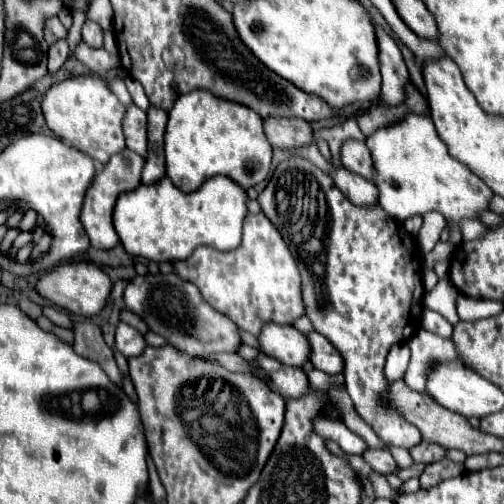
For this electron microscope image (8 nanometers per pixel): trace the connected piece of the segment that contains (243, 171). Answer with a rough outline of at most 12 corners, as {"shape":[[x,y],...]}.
{"shape":[[208,91],[180,95],[166,175],[192,191],[212,175],[266,179],[256,111]]}

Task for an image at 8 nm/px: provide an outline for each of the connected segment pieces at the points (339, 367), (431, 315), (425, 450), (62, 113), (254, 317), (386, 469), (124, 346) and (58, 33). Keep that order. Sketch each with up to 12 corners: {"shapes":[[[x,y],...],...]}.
{"shapes":[[[308,333],[312,365],[324,373],[344,371],[344,357],[320,333]],[[424,309],[422,327],[452,337],[454,327],[440,313]],[[422,441],[410,449],[412,459],[424,465],[444,459],[438,443]],[[94,75],[44,95],[48,127],[100,163],[122,149],[126,105]],[[264,213],[242,245],[172,261],[256,337],[306,313],[300,271]],[[372,449],[362,453],[374,471],[388,475],[396,469],[388,449]],[[120,321],[114,349],[124,357],[144,351],[142,333]],[[56,17],[44,27],[48,43],[66,39],[68,31]]]}

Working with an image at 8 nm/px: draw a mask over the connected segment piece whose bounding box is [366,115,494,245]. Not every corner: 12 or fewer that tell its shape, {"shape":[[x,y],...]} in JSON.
{"shape":[[430,117],[366,139],[380,207],[438,211],[450,241],[494,193],[448,155]]}

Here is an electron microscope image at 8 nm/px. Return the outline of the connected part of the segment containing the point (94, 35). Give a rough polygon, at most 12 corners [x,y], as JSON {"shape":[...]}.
{"shape":[[94,21],[82,27],[82,39],[90,47],[102,47],[102,27]]}

